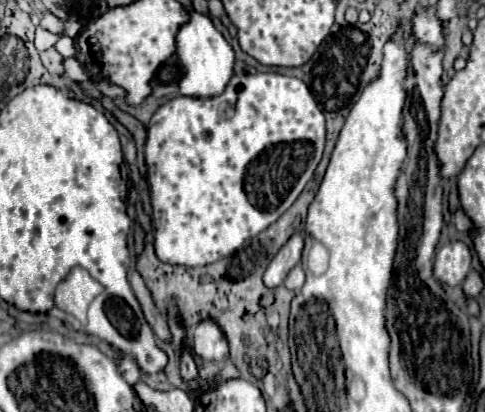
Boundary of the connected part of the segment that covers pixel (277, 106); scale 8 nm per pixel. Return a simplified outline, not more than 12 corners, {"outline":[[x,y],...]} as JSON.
{"outline":[[235,75],[147,127],[155,253],[219,261],[325,147],[311,89]]}

